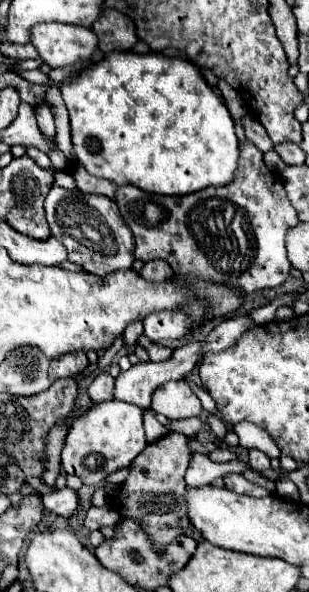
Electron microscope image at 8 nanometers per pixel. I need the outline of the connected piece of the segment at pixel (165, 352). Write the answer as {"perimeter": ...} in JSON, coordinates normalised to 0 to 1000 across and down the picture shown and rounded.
{"perimeter":[[[456,566],[456,569],[443,573],[443,583],[469,586],[469,590],[482,593],[482,603],[489,603],[489,610],[540,610],[540,606],[560,600],[560,590],[553,590],[553,586],[502,583],[502,579],[489,579],[489,576],[482,576],[469,566]]]}

